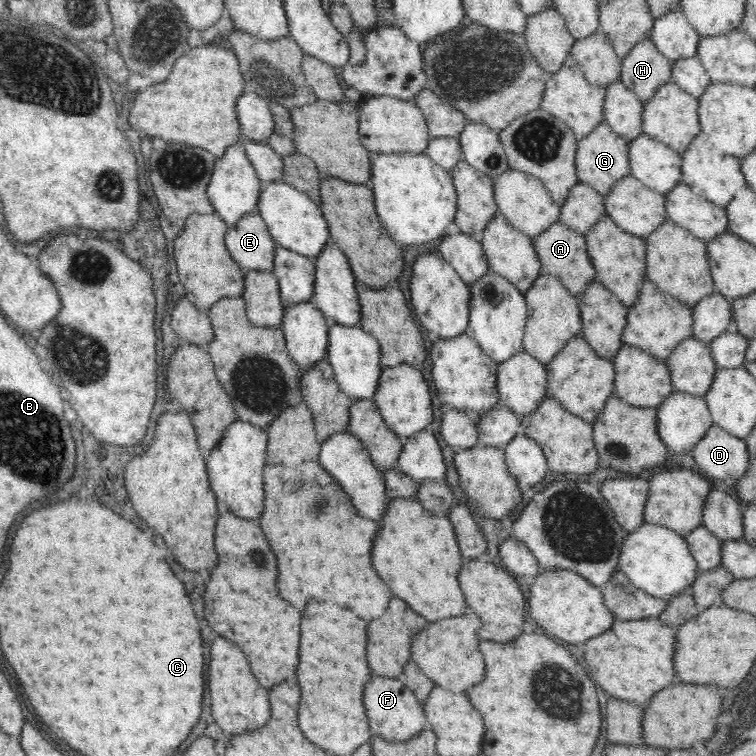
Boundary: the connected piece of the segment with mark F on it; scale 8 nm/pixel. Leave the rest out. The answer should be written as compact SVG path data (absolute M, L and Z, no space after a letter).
M372 674L364 686L362 700L372 736L377 734L377 736L394 742L406 741L411 737L418 736L418 732L422 732L427 726L422 703L401 678Z

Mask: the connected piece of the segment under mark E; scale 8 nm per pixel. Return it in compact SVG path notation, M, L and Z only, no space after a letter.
M258 210L240 217L238 224L228 227L224 242L243 270L270 271L274 268L276 244Z

